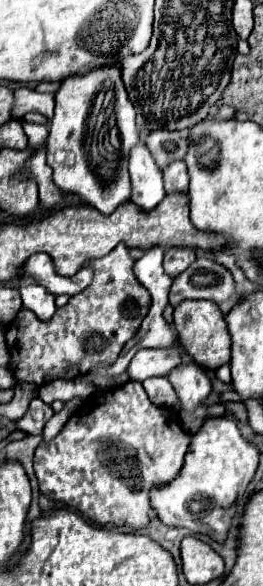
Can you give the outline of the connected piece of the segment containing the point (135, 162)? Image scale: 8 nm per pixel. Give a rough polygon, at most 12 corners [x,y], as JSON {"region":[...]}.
{"region":[[145,143],[129,157],[131,201],[155,209],[167,195]]}

